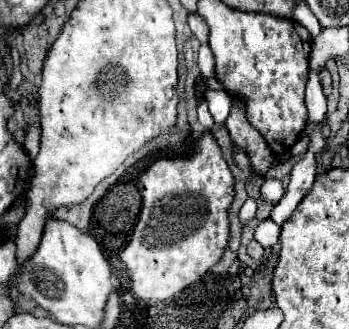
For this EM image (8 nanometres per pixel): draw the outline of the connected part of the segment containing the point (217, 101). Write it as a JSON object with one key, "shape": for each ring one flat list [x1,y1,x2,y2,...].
{"shape":[[208,89,204,99,208,101,208,107,210,107,210,113,212,113,214,121,216,123,224,123,226,117,230,115,230,111,232,111,232,99,230,99,230,95,224,93,222,89,220,91]]}

